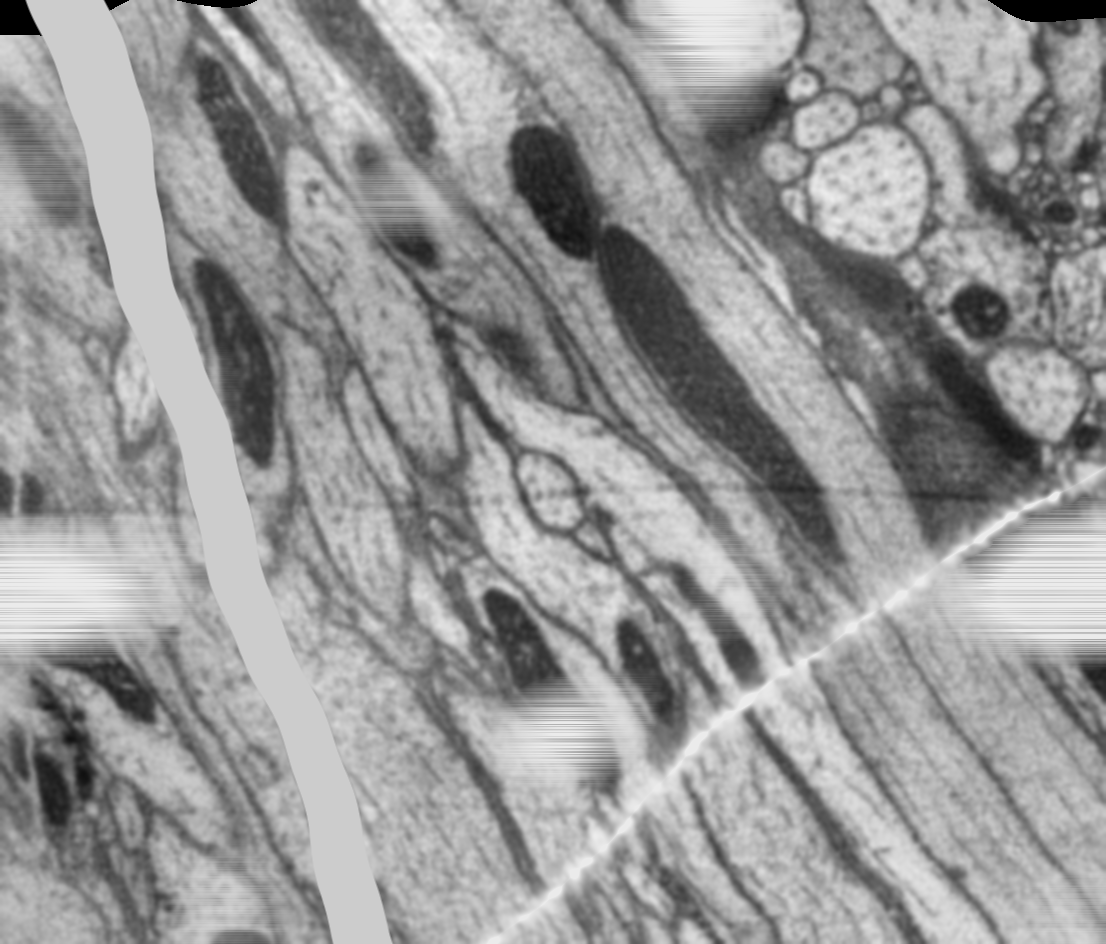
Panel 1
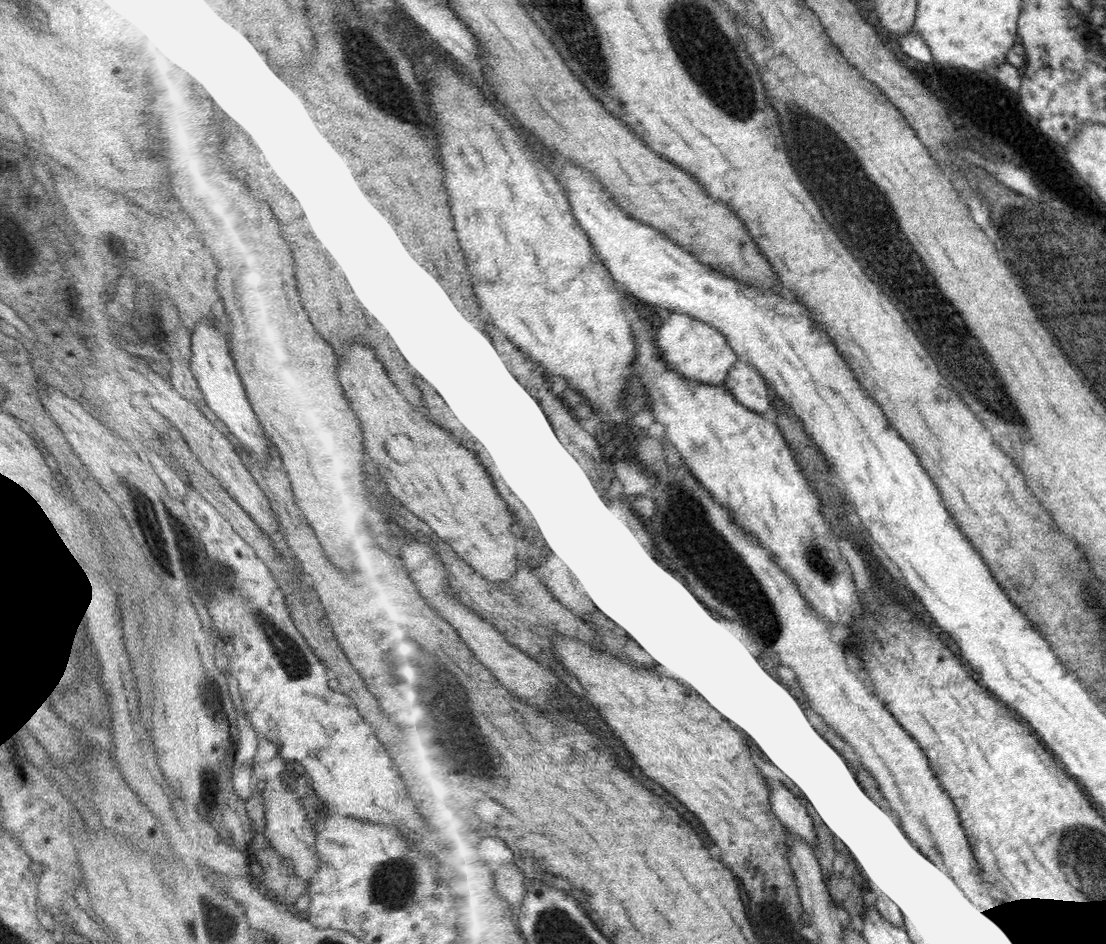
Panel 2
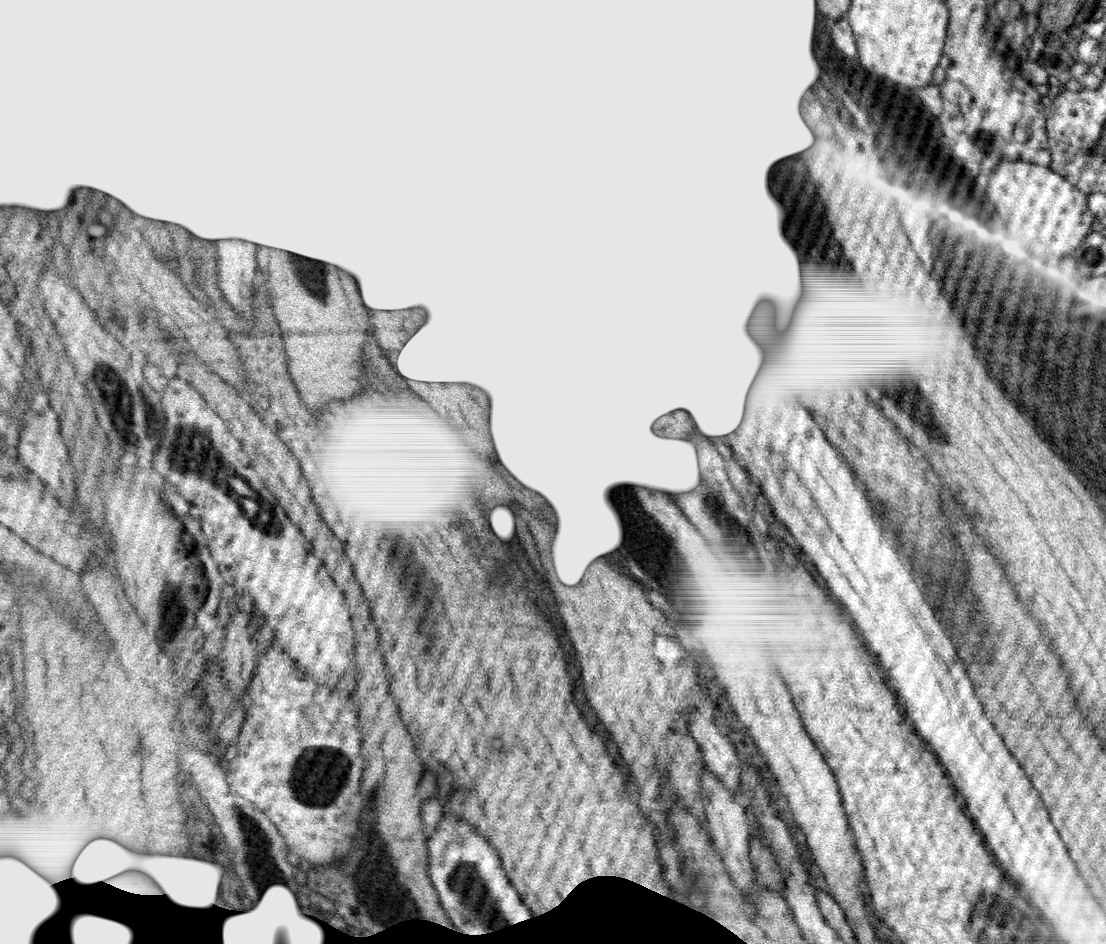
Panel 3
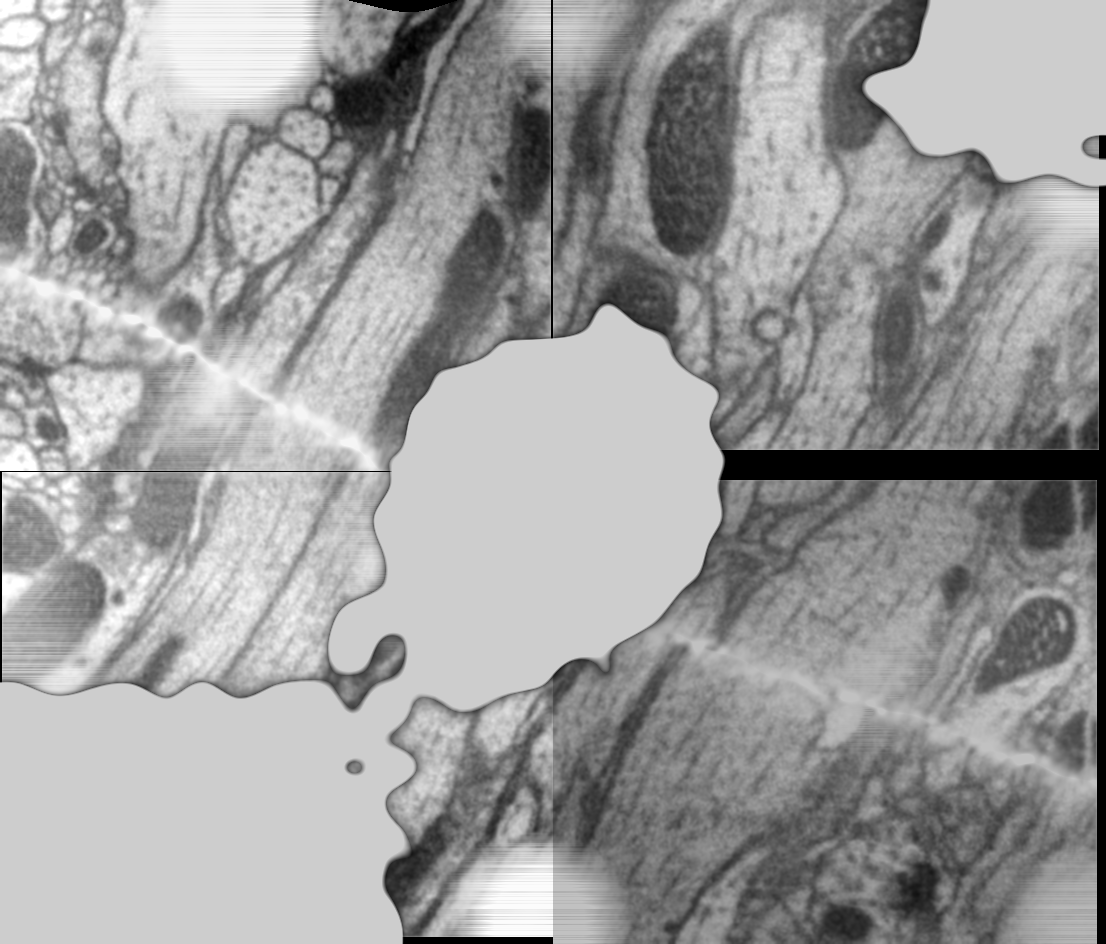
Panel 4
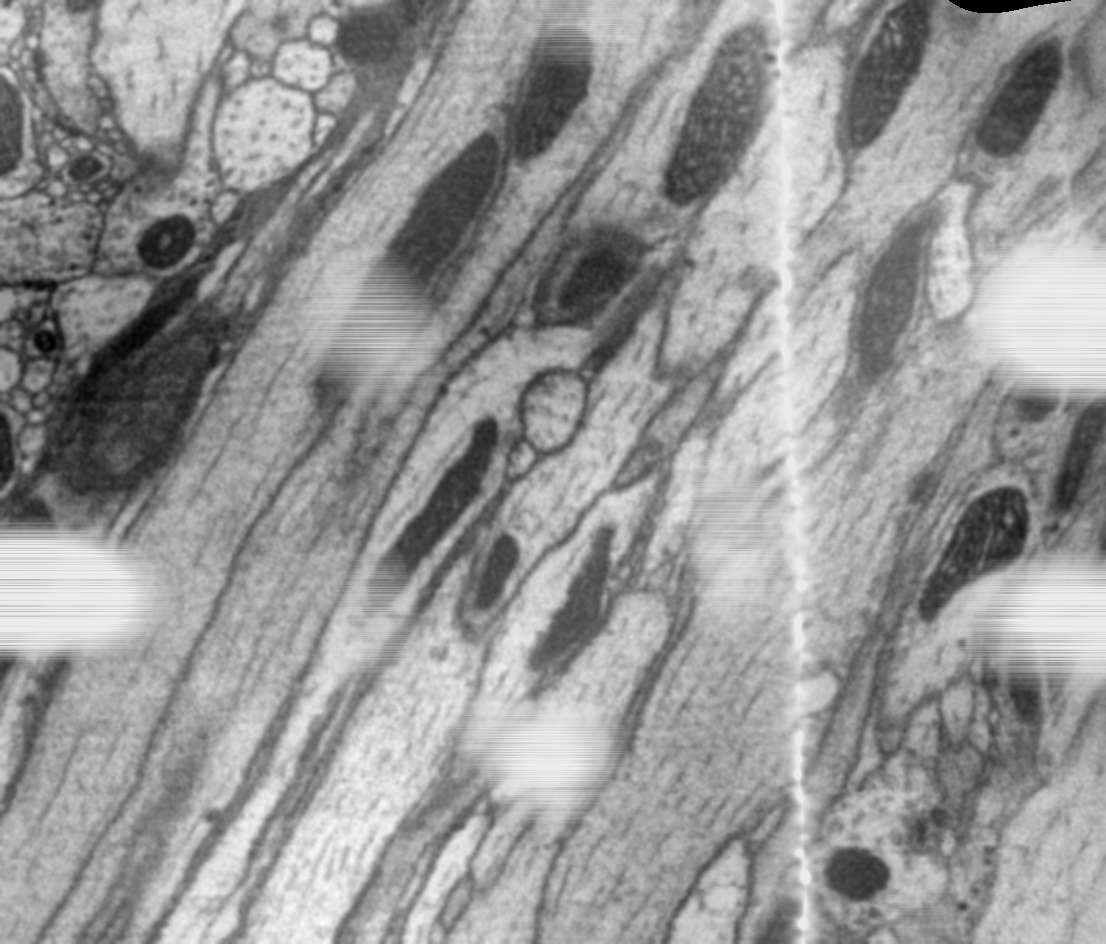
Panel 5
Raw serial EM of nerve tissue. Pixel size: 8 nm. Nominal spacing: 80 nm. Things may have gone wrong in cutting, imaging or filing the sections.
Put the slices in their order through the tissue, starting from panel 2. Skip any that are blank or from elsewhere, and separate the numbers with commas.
2, 3, 1, 5, 4

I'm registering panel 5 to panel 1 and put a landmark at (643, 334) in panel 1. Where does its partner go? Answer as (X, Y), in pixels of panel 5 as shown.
(454, 236)

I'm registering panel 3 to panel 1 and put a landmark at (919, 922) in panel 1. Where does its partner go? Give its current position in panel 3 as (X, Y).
(973, 794)

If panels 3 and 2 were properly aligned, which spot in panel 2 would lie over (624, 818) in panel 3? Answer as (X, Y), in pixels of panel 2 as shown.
(708, 861)

